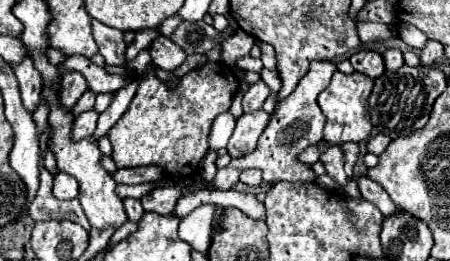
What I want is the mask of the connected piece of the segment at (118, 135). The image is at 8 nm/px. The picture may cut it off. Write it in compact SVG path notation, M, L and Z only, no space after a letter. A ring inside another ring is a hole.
M204 64L204 66L184 74L180 78L180 84L174 90L170 90L166 86L166 82L162 82L154 76L154 70L156 68L150 66L144 72L144 80L140 82L136 96L132 98L128 110L124 112L124 116L116 122L116 126L108 134L112 148L114 148L112 160L116 162L118 168L160 166L174 178L194 178L200 172L200 160L210 150L208 136L210 136L210 130L212 130L212 122L218 114L228 112L230 102L232 102L236 90L238 90L236 76L232 74L232 70L228 70L220 64Z

